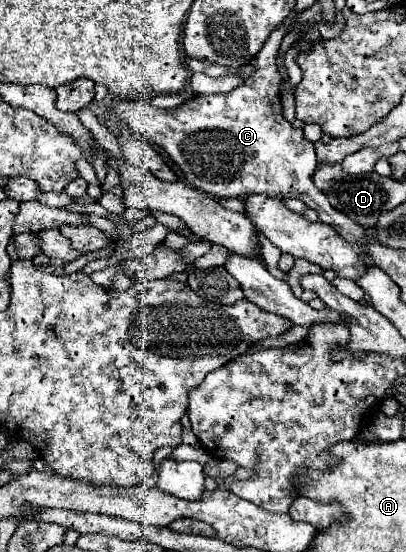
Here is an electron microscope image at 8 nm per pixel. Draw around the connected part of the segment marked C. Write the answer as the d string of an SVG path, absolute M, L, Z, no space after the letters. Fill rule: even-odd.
M291 27L275 29L253 61L259 69L249 79L245 79L243 85L235 87L233 91L229 91L225 95L195 95L195 97L191 97L191 101L185 101L183 105L179 105L175 109L157 109L145 101L111 101L111 105L109 105L111 113L117 119L125 121L131 129L139 131L145 139L149 139L157 147L161 147L169 155L171 163L183 173L185 181L191 187L205 191L209 195L215 195L215 197L223 197L223 199L245 197L245 195L253 195L253 193L265 193L265 195L277 197L277 199L295 197L295 199L301 199L307 207L315 209L319 213L319 219L323 223L329 223L331 227L335 227L347 241L363 241L365 229L361 225L357 225L355 221L351 221L347 215L335 211L329 205L327 197L319 189L315 189L315 185L311 181L315 167L317 167L315 147L311 141L305 139L303 129L295 129L281 113L279 85L283 79L275 67L275 57L281 47L281 39L289 31L291 31Z

